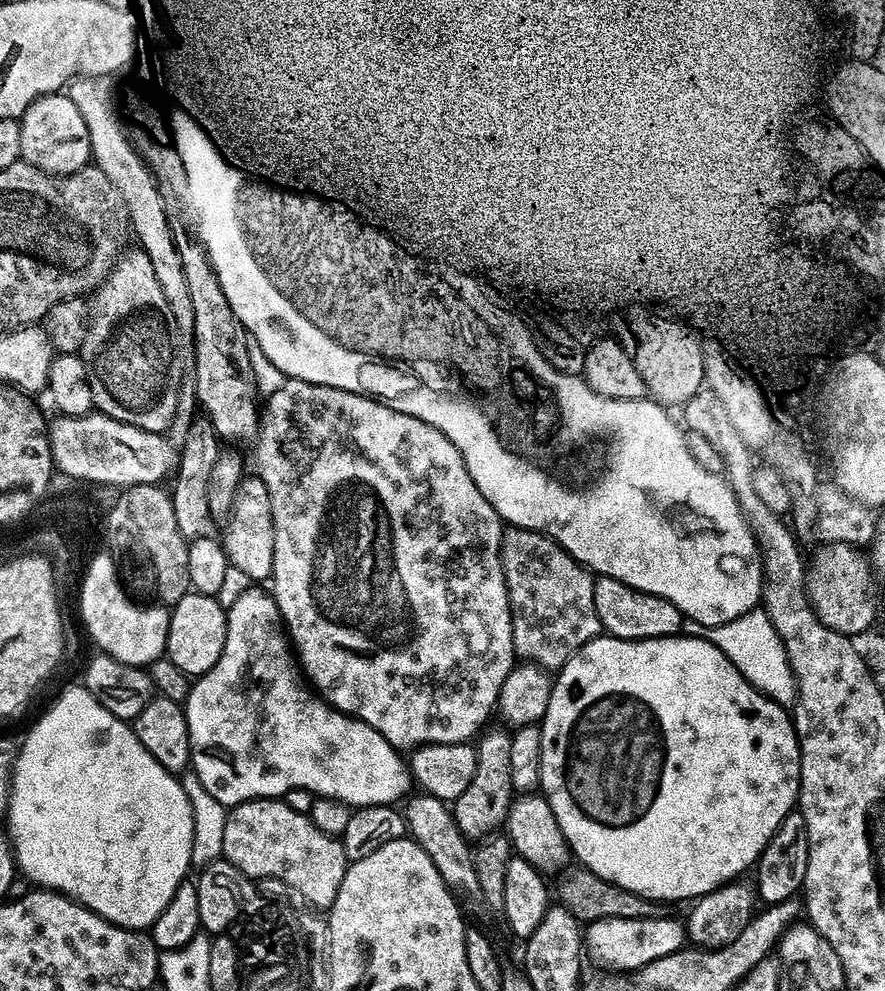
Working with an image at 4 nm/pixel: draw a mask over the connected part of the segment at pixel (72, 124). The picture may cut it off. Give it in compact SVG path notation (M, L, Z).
M68 94L45 96L36 101L22 119L22 140L27 163L52 176L75 176L94 160L88 123Z

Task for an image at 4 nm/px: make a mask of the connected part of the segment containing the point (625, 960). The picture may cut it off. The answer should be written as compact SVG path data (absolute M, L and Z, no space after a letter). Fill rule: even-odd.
M599 920L586 928L586 952L596 964L613 968L616 972L639 973L658 958L670 958L670 954L682 952L686 947L686 928L683 923L663 920Z

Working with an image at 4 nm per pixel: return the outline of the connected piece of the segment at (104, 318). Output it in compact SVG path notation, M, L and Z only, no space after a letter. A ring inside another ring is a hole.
M143 250L125 251L124 255L116 264L116 268L110 275L108 281L95 293L96 302L91 305L91 324L88 327L85 344L82 352L98 352L108 338L112 326L116 320L120 320L124 314L128 314L132 308L138 306L160 306L158 310L172 310L170 302L166 302L166 294L162 286L158 286L158 274L154 270L154 262ZM120 304L120 308L116 308Z

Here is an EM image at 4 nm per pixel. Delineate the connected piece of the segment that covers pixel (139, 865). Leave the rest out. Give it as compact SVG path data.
M76 686L76 688L68 688L64 692L64 697L37 722L32 728L32 733L24 740L24 748L19 749L16 757L16 767L12 770L12 798L8 802L8 814L6 817L8 829L6 835L12 841L12 855L16 857L16 867L19 875L24 876L29 880L29 885L35 886L40 890L47 890L49 892L60 892L64 896L68 896L71 900L78 901L83 908L89 908L94 914L98 914L102 918L106 918L111 924L116 924L120 928L131 928L134 932L144 932L151 930L154 922L158 922L158 918L162 918L162 914L166 910L166 906L170 906L170 902L174 902L174 894L178 894L178 886L182 886L188 879L188 871L193 871L194 865L192 863L192 855L194 854L194 812L190 806L190 798L186 794L183 783L173 773L167 772L157 760L152 757L150 750L146 750L146 746L142 746L142 742L138 742L136 737L136 729L129 721L119 720L114 718L114 714L110 714L110 710L100 708L98 698L94 698L94 694L90 694L83 688L83 686Z

